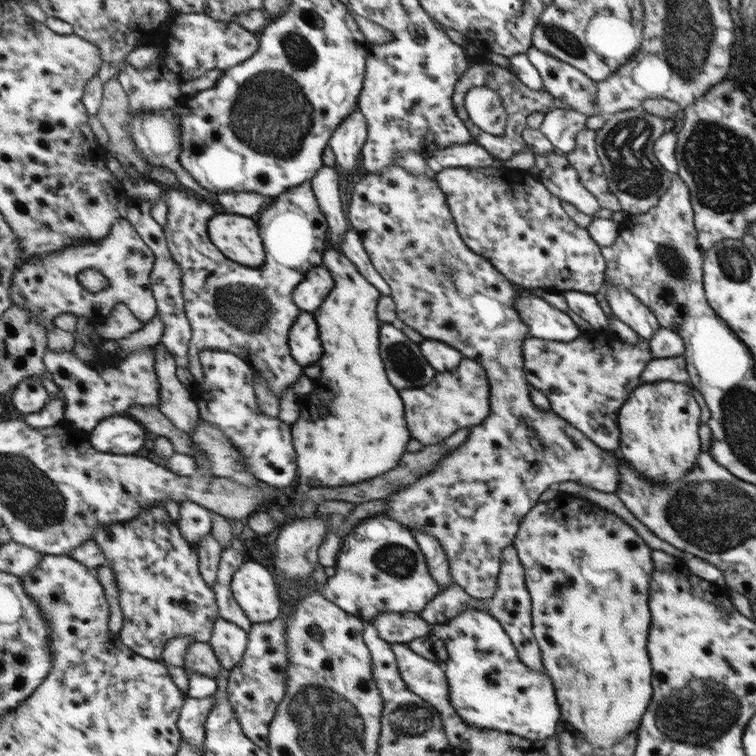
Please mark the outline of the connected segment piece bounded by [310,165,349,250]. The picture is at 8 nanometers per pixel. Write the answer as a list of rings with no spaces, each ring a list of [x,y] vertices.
[[[324,165],[310,182],[319,200],[320,210],[327,215],[331,225],[332,248],[340,250],[338,248],[340,237],[349,229],[340,198],[340,176],[334,167]]]

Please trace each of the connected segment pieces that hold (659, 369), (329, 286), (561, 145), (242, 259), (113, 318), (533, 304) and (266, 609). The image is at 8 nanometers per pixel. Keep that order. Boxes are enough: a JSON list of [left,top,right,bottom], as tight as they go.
[[642,356,689,384],[294,264,336,313],[539,108,587,154],[208,214,267,267],[95,304,145,339],[515,290,582,341],[231,561,284,624]]

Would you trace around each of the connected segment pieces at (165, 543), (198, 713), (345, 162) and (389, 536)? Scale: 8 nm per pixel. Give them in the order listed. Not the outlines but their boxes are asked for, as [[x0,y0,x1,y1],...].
[[94,505,219,661],[179,694,218,754],[331,109,368,174],[307,515,442,622]]

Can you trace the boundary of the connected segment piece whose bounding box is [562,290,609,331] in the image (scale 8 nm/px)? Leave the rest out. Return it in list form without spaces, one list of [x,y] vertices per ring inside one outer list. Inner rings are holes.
[[[574,290],[562,294],[569,307],[569,311],[580,316],[590,326],[590,330],[609,329],[608,318],[602,311],[602,306],[596,300],[595,295],[576,292]]]

